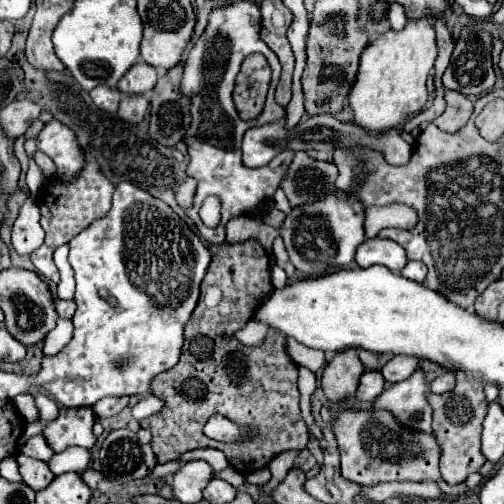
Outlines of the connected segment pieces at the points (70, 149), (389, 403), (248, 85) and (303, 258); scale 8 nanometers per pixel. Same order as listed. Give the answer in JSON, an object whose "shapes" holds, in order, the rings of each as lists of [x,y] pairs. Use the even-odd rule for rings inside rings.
{"shapes":[[[[57,119],[43,127],[37,137],[37,149],[53,159],[59,179],[73,179],[83,169],[83,153],[75,133]]],[[[417,369],[409,379],[385,389],[373,403],[377,411],[389,411],[401,427],[431,431],[431,407],[425,397],[425,377]]],[[[249,55],[235,85],[235,107],[239,115],[249,121],[255,119],[265,105],[267,89],[271,83],[271,67],[263,55]]],[[[335,187],[323,193],[323,199],[313,203],[303,203],[291,209],[281,225],[281,237],[289,253],[289,261],[303,275],[303,279],[321,277],[339,271],[339,267],[349,265],[355,259],[357,247],[365,241],[365,207],[359,197],[339,191]],[[337,247],[337,251],[335,251]]]]}

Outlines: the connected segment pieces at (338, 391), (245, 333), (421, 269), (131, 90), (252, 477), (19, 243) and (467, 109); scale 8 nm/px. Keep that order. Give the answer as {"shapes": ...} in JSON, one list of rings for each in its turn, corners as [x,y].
{"shapes":[[[[355,349],[337,353],[323,373],[325,397],[333,403],[353,397],[363,371],[365,371],[365,367],[363,367],[361,359],[357,357]]],[[[251,319],[249,325],[247,325],[245,329],[241,329],[235,337],[237,337],[243,345],[257,345],[257,343],[261,343],[261,341],[267,337],[269,332],[270,328],[267,323],[259,321],[259,319]]],[[[409,261],[403,269],[401,269],[401,275],[407,277],[407,279],[413,279],[413,281],[425,281],[425,275],[427,275],[427,267],[421,263],[421,261]]],[[[141,61],[135,63],[135,67],[127,71],[127,75],[123,75],[117,89],[125,95],[147,95],[147,91],[151,91],[155,83],[157,83],[157,71]]],[[[267,467],[252,471],[246,475],[246,482],[263,487],[269,481],[269,469]]],[[[27,199],[19,211],[19,217],[13,223],[13,247],[19,255],[31,255],[35,249],[43,245],[45,231],[39,223],[41,213],[39,207],[33,203],[33,199]]],[[[445,91],[445,99],[447,99],[447,107],[435,119],[435,125],[441,131],[457,133],[469,121],[469,117],[473,113],[473,103],[465,95],[459,95],[457,91]]]]}

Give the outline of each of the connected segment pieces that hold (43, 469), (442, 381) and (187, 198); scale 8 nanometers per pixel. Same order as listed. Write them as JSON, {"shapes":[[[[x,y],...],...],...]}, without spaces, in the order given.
{"shapes":[[[[17,455],[17,463],[19,463],[19,473],[21,473],[23,481],[33,491],[45,489],[55,477],[45,461],[37,461],[37,459],[31,459],[27,455]]],[[[451,371],[439,375],[439,377],[431,383],[431,391],[433,391],[433,393],[447,393],[447,391],[451,391],[451,387],[455,387],[455,373],[451,373]]],[[[185,179],[181,185],[179,185],[179,189],[177,189],[177,193],[175,193],[175,197],[177,197],[177,203],[183,207],[183,209],[189,209],[191,205],[193,205],[193,197],[195,197],[195,187],[197,187],[197,181],[195,179]]]]}

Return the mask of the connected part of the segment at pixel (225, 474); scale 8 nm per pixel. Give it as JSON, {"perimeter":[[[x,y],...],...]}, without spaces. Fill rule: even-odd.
{"perimeter":[[[227,467],[225,471],[219,471],[219,473],[215,473],[215,477],[221,477],[221,479],[225,479],[227,483],[231,483],[233,487],[241,487],[243,483],[245,483],[245,477],[239,473],[239,471],[235,471],[233,467]]]}

